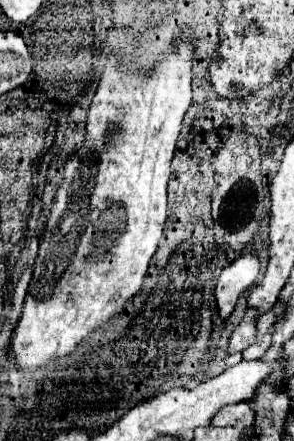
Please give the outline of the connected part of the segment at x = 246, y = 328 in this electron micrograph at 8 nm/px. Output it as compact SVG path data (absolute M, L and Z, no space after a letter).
M247 311L245 317L241 319L241 323L231 333L231 339L229 339L229 345L227 345L227 355L243 351L255 341L255 325L257 323L251 321L251 311Z

